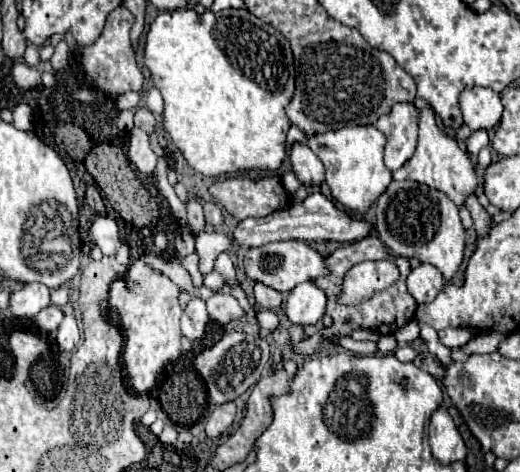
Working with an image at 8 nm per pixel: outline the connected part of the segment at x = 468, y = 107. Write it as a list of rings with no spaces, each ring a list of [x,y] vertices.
[[[466,88],[460,94],[460,108],[470,130],[490,130],[502,120],[500,94],[490,88]]]

